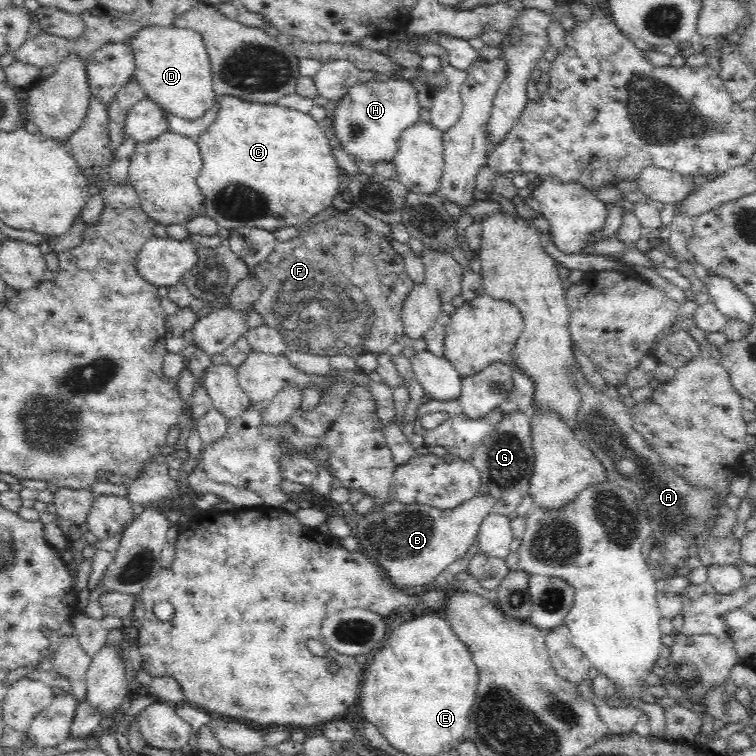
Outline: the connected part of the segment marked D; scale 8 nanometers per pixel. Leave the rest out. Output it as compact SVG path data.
M146 26L130 39L135 57L136 80L147 94L166 112L194 120L208 110L216 109L219 94L214 91L208 49L202 35L191 28L171 26Z

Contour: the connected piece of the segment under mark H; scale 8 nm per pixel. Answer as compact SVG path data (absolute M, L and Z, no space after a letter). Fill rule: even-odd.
M370 79L361 88L354 86L348 94L344 95L335 106L331 127L333 128L335 137L341 144L342 150L348 153L348 156L354 162L366 162L373 164L374 162L392 162L398 150L398 140L402 136L402 132L410 126L414 126L420 120L420 110L422 107L418 102L418 92L412 83L408 83L406 79L387 79L386 82L375 82Z

